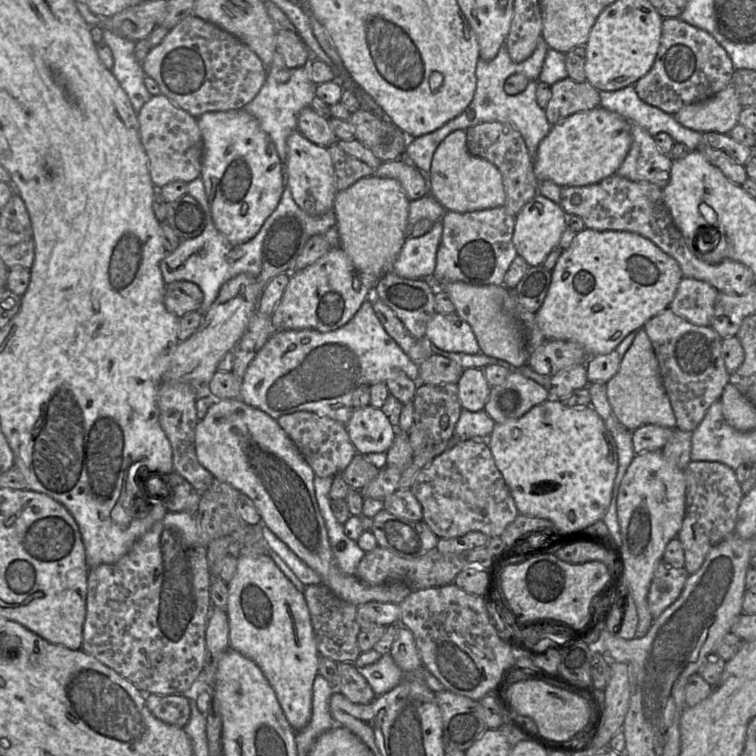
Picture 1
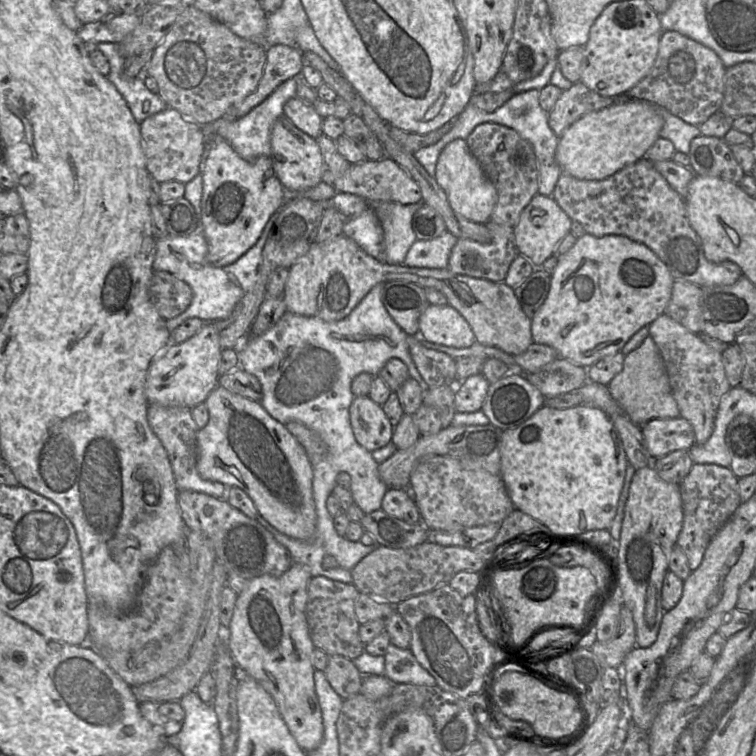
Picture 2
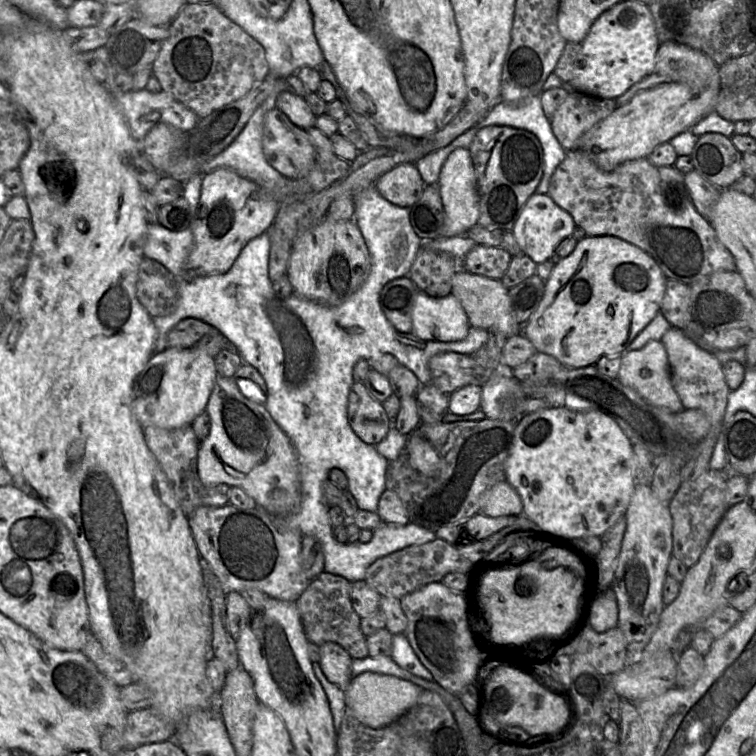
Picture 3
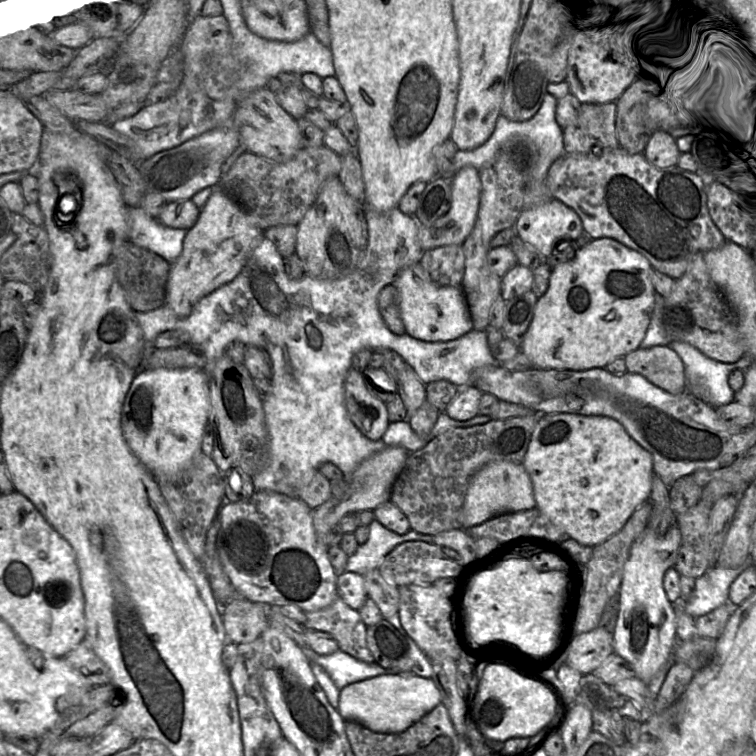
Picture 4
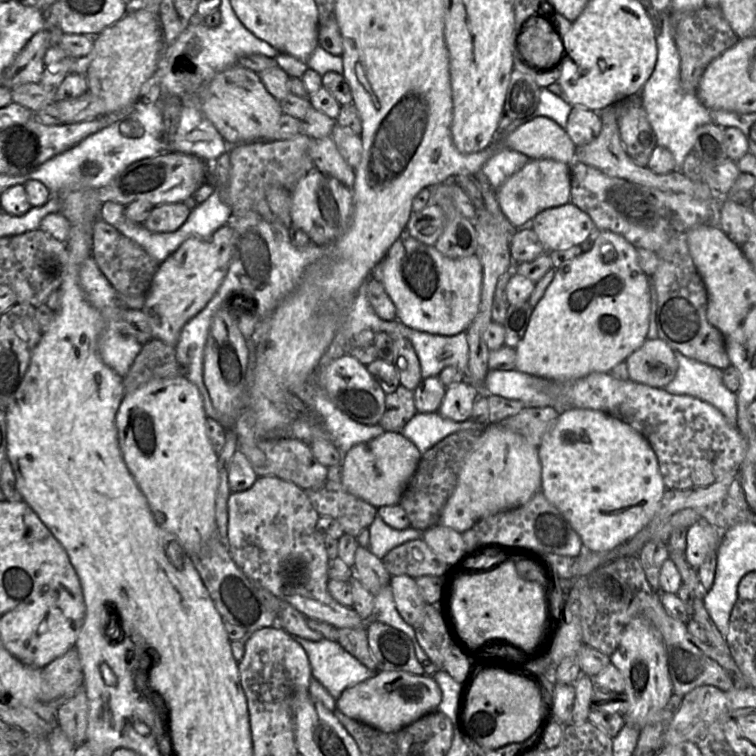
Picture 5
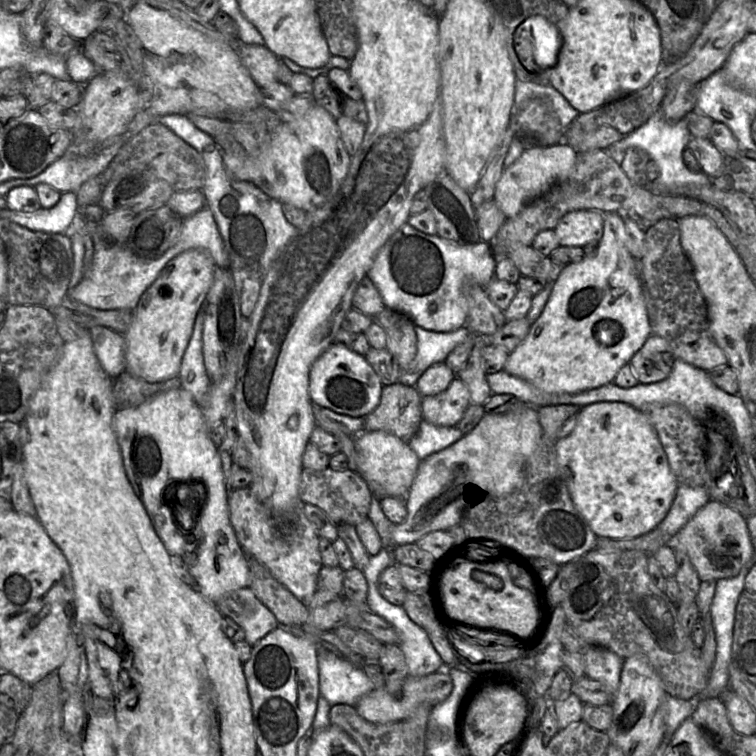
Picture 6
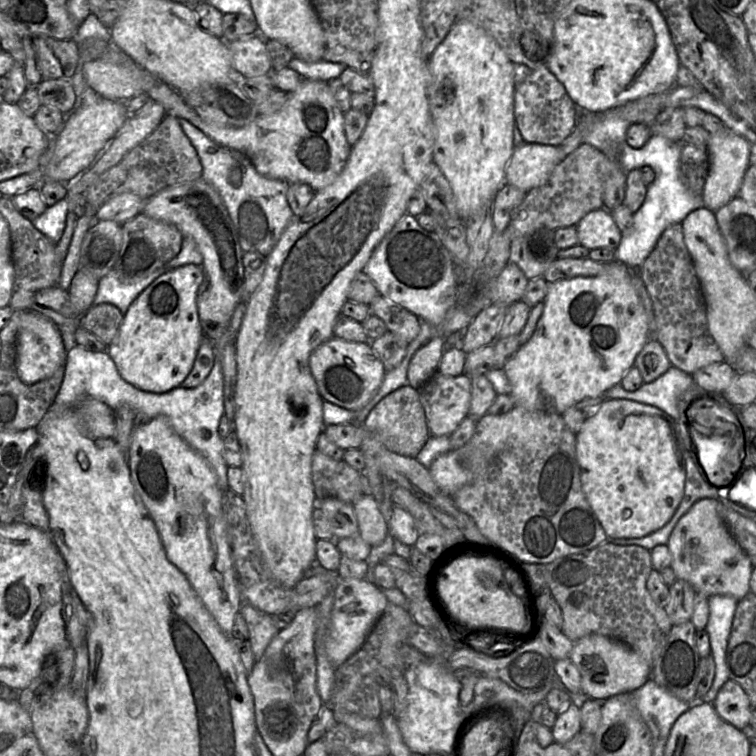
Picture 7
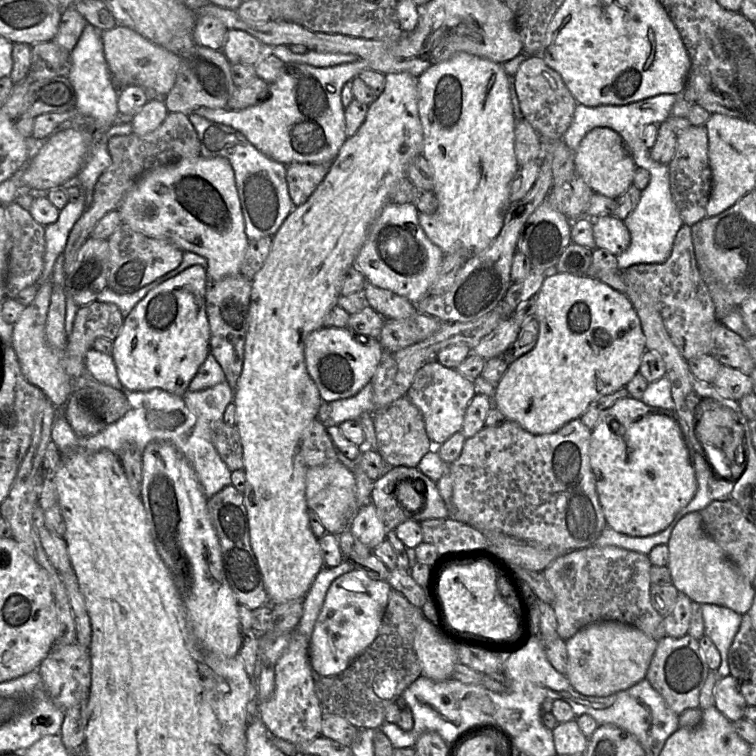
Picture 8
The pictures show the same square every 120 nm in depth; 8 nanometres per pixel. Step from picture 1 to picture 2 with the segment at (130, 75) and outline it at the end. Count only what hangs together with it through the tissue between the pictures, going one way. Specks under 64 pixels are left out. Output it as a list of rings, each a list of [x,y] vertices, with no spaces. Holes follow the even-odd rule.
[[[99,43],[96,49],[108,59],[110,72],[107,78],[122,95],[138,124],[169,107],[158,94],[146,88],[143,77],[130,78],[124,74],[125,59],[119,54],[118,43]]]

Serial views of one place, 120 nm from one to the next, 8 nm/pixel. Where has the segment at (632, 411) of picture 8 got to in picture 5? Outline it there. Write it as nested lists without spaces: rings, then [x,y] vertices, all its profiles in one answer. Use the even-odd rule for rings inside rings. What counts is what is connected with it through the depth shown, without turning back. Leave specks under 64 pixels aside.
[[[570,408],[560,412],[538,446],[541,491],[570,523],[589,551],[609,551],[641,531],[654,517],[666,490],[657,456],[631,425],[600,410]]]

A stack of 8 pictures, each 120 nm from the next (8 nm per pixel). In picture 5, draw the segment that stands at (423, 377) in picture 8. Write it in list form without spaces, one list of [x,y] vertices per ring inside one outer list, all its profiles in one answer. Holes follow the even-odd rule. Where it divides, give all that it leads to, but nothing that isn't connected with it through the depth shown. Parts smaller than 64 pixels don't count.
[[[467,381],[451,384],[446,388],[438,413],[456,422],[470,418],[475,400],[482,395],[480,389]]]

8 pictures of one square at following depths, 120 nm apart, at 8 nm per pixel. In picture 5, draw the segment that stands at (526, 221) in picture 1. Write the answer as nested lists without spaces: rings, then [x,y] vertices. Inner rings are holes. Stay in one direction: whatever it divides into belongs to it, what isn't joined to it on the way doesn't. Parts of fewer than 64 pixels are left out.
[[[572,203],[540,212],[532,219],[531,229],[547,254],[581,245],[597,230],[591,217]]]

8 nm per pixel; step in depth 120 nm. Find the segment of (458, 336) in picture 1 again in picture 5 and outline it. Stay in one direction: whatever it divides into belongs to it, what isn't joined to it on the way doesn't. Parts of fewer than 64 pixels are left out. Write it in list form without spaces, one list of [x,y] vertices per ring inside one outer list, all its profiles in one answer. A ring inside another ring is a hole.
[[[404,230],[371,273],[372,278],[383,284],[394,303],[397,319],[415,330],[433,335],[454,336],[466,332],[477,313],[481,299],[483,268],[475,254],[459,259],[448,258],[441,254],[435,245],[425,245]]]

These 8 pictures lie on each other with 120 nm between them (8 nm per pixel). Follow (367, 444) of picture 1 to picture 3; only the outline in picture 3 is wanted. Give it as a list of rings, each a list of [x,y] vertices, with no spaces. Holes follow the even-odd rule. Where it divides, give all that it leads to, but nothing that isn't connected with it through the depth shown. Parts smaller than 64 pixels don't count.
[[[354,382],[351,387],[347,418],[355,434],[373,446],[386,438],[391,427],[382,403],[370,395],[363,382]]]

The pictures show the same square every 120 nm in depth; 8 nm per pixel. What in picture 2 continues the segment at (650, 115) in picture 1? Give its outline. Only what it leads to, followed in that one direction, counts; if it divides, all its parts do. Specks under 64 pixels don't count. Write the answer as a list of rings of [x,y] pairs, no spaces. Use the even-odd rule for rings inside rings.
[[[658,108],[658,110],[664,119],[660,137],[670,140],[676,151],[688,154],[691,141],[702,135],[699,127],[683,121],[664,108]]]

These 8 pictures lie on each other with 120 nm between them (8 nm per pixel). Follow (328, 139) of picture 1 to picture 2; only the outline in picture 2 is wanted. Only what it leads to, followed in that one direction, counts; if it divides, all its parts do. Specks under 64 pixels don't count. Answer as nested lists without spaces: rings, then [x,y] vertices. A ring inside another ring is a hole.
[[[298,97],[290,98],[283,107],[283,114],[300,130],[317,139],[322,135],[323,118],[312,104],[303,102]]]

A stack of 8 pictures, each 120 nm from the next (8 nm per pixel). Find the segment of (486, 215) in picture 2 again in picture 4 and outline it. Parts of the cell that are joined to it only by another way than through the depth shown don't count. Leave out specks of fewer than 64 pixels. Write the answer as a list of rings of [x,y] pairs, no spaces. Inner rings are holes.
[[[472,166],[461,168],[452,177],[451,187],[452,202],[447,214],[429,226],[417,223],[418,238],[423,251],[442,246],[462,245],[475,226],[482,189],[479,170]]]

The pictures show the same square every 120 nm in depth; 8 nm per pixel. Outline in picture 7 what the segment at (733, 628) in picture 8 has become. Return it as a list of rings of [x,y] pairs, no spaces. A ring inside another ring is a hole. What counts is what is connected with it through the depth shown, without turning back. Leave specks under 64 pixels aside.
[[[715,595],[709,598],[709,620],[707,631],[711,655],[715,661],[715,678],[709,691],[696,701],[713,703],[722,686],[730,679],[726,666],[726,649],[731,634],[732,624],[738,600],[729,595]]]

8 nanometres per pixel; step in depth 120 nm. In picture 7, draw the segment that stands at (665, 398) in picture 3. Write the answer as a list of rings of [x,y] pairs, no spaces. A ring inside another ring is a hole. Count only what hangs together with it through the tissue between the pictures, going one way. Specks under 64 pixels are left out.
[[[650,338],[637,355],[634,365],[645,383],[653,382],[664,374],[672,363],[661,343]]]

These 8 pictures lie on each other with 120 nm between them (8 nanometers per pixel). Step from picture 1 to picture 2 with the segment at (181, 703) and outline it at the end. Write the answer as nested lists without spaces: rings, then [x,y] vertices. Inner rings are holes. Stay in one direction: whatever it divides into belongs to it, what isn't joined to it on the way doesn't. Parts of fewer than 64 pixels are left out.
[[[144,701],[139,703],[139,710],[143,718],[166,740],[175,738],[182,728],[185,718],[179,701]]]

